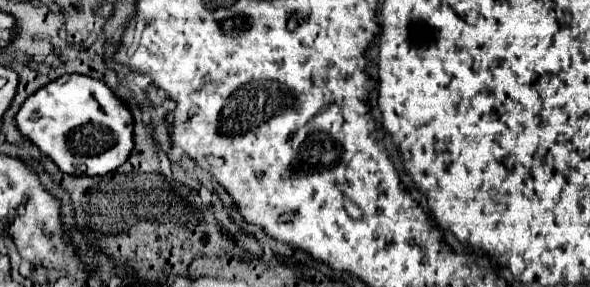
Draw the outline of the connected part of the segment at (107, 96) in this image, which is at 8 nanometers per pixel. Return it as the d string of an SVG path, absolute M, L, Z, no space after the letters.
M63 75L35 95L17 113L19 131L49 155L63 173L105 175L127 161L133 149L133 115L103 79Z

